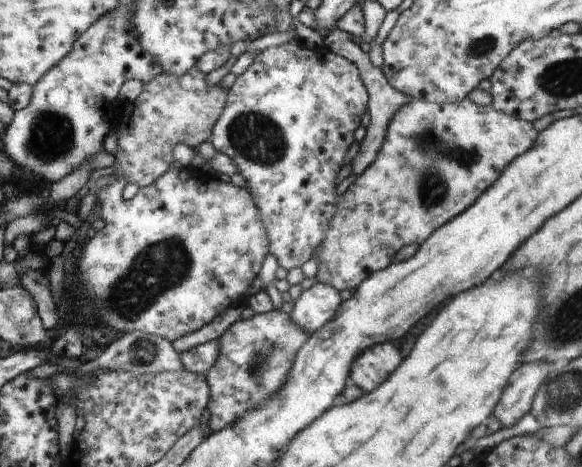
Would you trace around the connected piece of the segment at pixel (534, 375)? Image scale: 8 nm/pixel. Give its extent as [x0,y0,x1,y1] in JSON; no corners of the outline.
[492,362,556,428]

